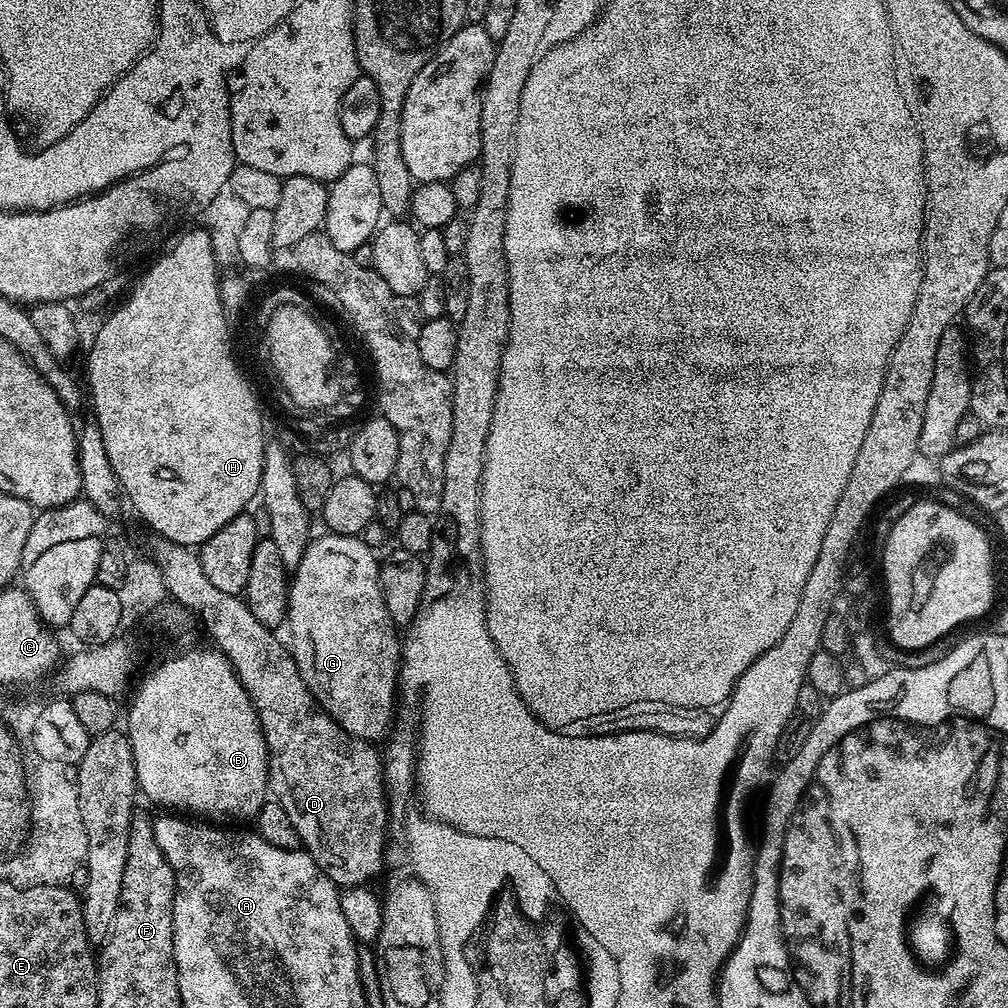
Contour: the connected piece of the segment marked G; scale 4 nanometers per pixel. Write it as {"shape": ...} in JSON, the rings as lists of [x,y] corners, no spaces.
{"shape":[[[323,535],[309,543],[288,586],[290,651],[310,694],[331,720],[359,740],[383,741],[396,711],[402,640],[382,598],[381,561],[360,536]]]}

